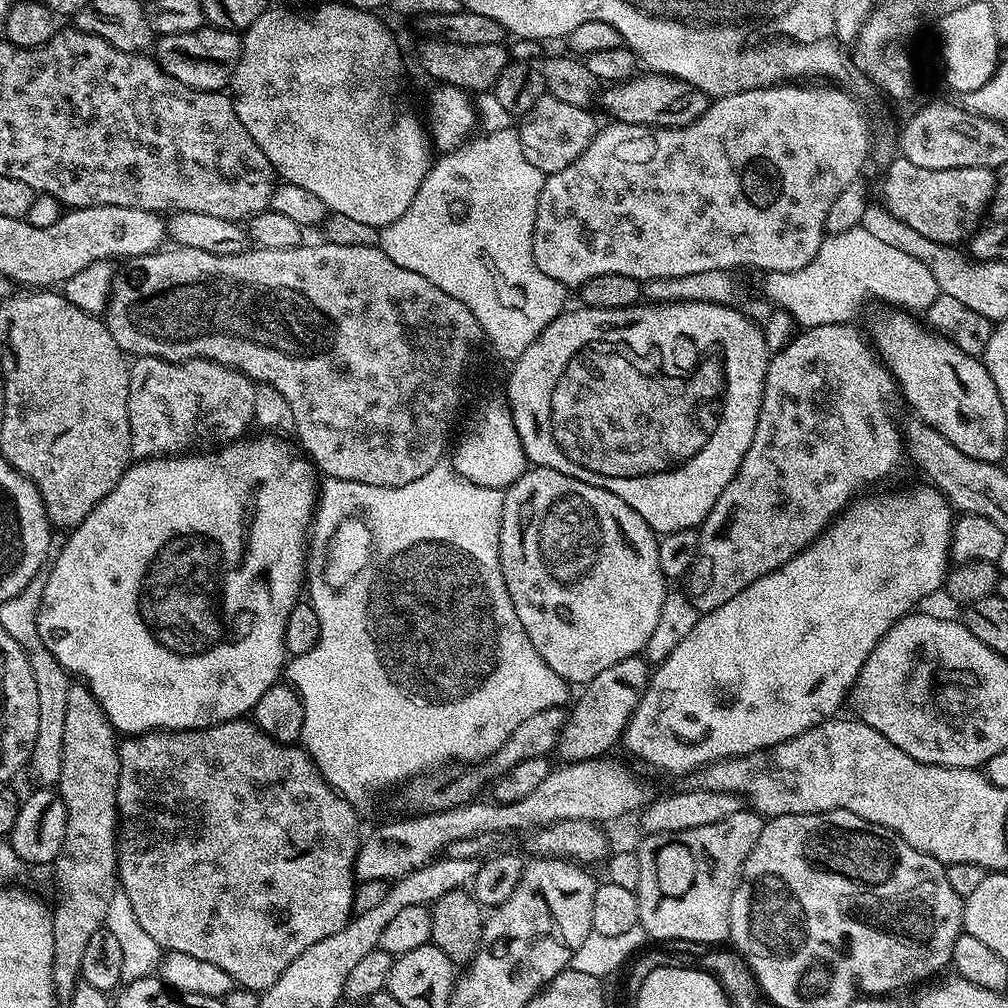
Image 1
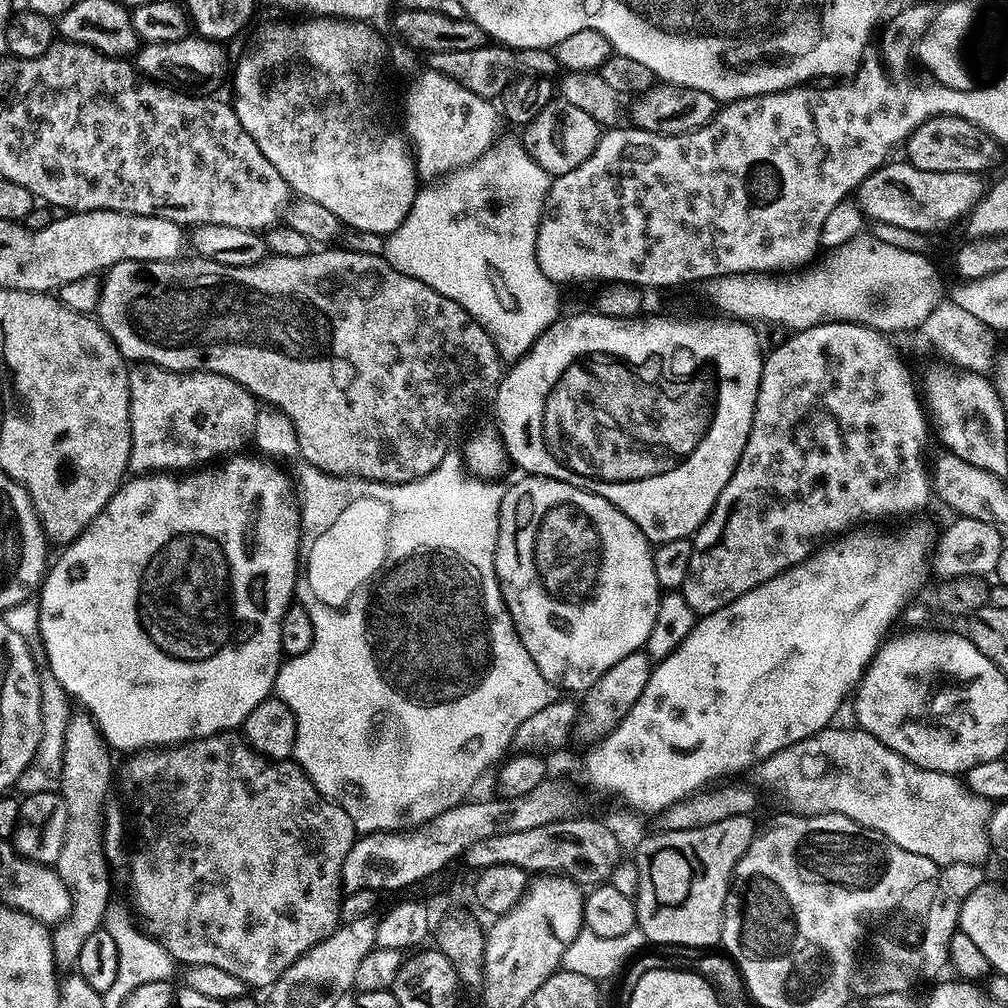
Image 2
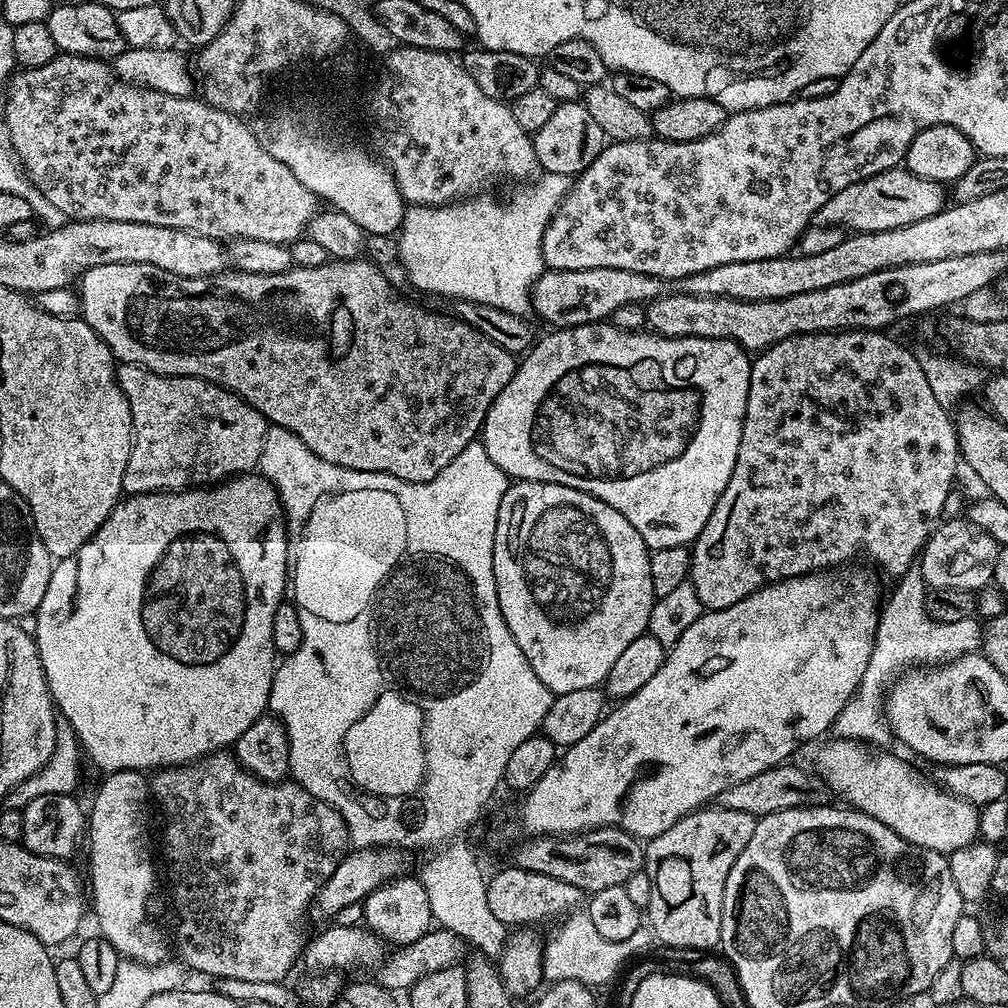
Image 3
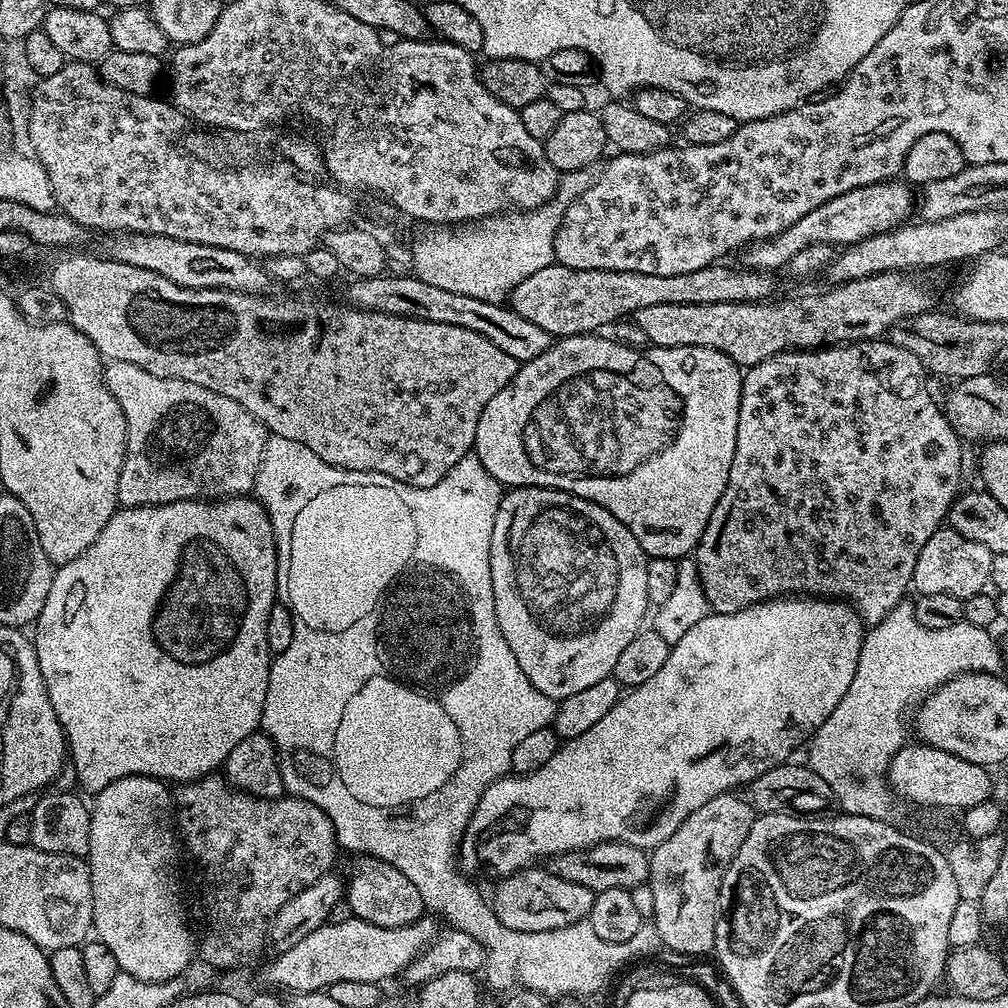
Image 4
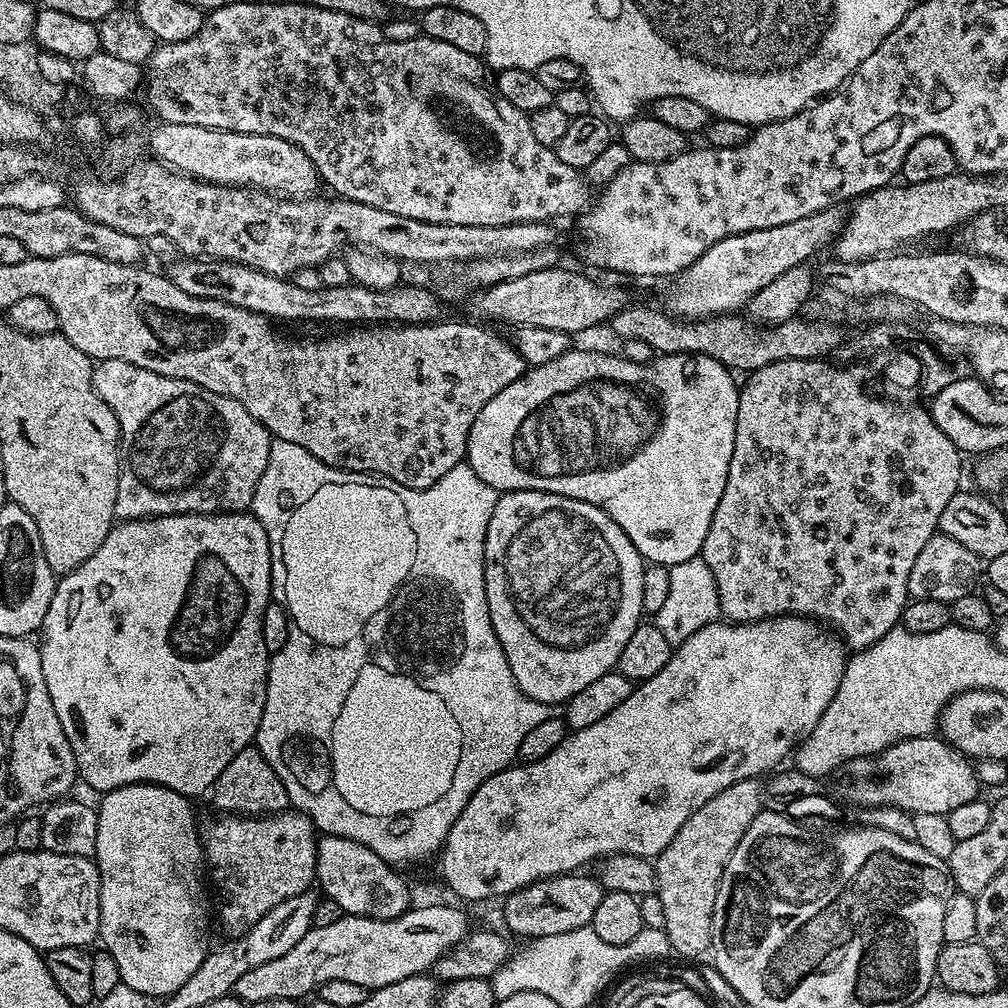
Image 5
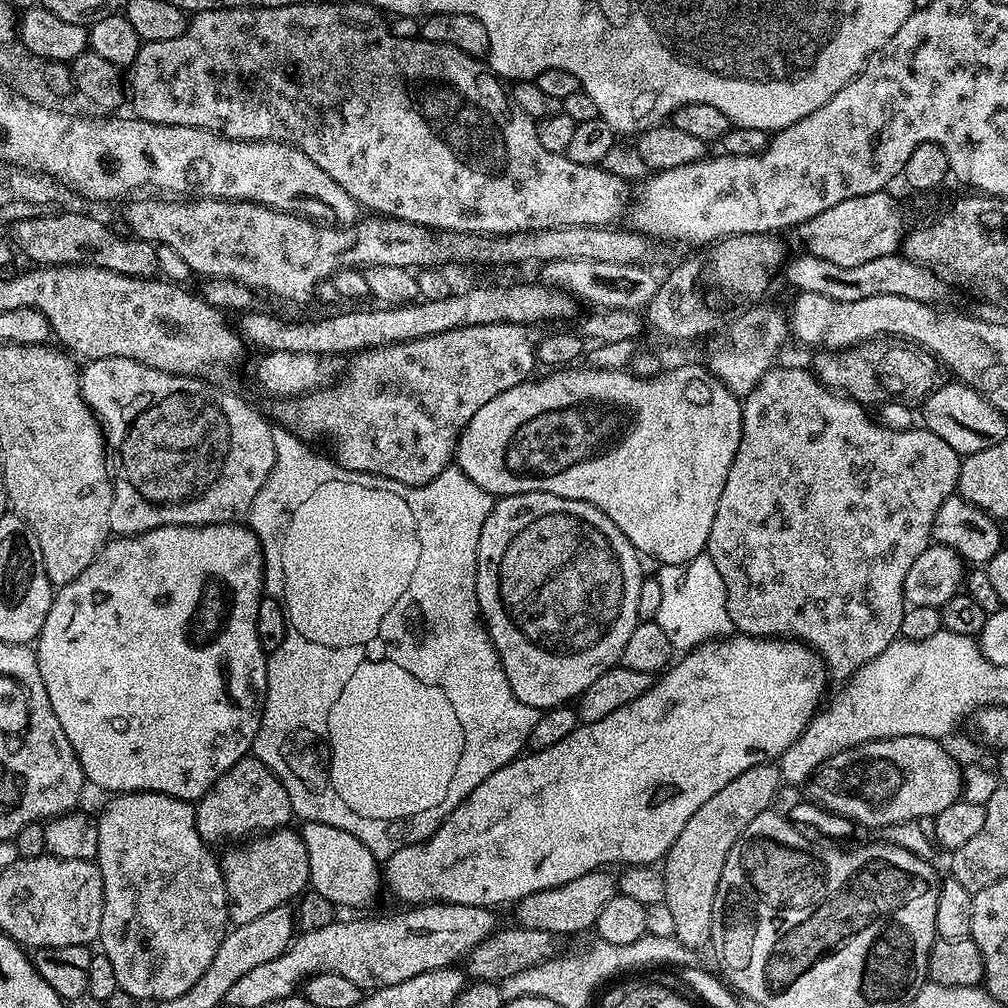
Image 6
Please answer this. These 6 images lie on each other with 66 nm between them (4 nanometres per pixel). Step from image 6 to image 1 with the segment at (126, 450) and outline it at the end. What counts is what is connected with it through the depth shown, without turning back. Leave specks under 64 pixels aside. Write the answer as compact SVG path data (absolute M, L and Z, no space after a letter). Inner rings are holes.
M153 356L131 361L130 442L136 460L178 456L241 439L254 424L256 384L246 374L213 360L170 362Z

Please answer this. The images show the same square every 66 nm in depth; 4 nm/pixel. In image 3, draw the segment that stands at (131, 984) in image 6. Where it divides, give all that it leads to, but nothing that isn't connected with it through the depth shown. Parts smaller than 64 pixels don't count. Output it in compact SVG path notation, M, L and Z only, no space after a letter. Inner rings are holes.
M124 768L121 772L110 772L103 777L100 789L92 800L92 812L86 816L86 848L88 844L88 870L92 874L90 884L90 908L96 911L99 935L105 936L118 950L121 957L136 960L140 964L163 964L170 956L170 940L148 917L148 895L156 888L156 868L152 865L152 848L148 845L148 832L140 817L140 808L128 801L128 796L145 796L150 792L150 784L145 773Z

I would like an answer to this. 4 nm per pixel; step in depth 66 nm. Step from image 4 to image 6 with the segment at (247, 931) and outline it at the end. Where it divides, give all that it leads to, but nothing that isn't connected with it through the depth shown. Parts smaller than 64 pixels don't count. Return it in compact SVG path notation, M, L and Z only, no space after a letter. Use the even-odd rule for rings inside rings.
M295 827L256 834L232 847L219 861L228 895L228 918L233 925L254 922L254 918L262 918L270 910L285 907L291 896L299 897L309 887L310 858L306 858L306 842L302 842Z

